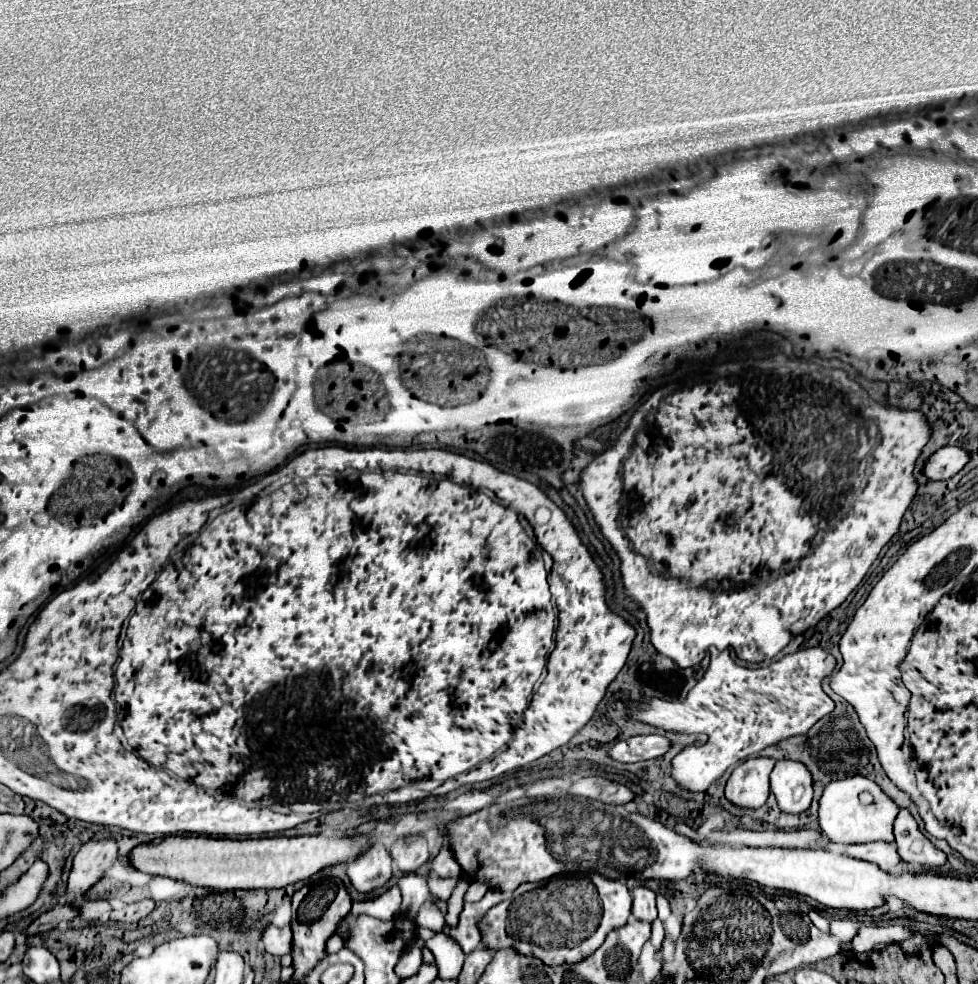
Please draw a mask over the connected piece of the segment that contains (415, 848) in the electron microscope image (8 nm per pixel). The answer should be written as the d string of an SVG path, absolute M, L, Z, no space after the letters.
M419 834L415 836L415 840L403 840L403 838L395 840L395 844L391 846L391 858L403 874L421 870L429 860L425 836Z

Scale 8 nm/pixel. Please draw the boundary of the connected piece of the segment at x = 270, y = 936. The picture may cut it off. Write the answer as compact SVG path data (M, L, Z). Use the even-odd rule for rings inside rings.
M269 926L265 932L263 932L263 944L265 944L265 950L273 956L285 956L285 954L291 954L291 942L293 942L293 934L291 934L291 928L275 928L275 926Z

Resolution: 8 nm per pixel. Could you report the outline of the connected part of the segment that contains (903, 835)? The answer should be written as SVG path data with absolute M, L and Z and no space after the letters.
M903 808L895 820L895 844L903 862L919 862L923 866L943 866L947 862L945 852L935 848L919 830L913 816Z

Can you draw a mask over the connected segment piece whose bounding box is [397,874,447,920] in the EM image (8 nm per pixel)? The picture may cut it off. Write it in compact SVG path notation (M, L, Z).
M419 874L401 876L397 886L399 886L401 894L403 894L401 914L409 914L409 916L415 920L419 908L421 908L425 902L433 902L433 904L443 912L443 916L447 914L447 902L441 900L441 898L433 898L433 896L431 896L429 886L427 886L427 880L425 880L423 876L419 876Z

